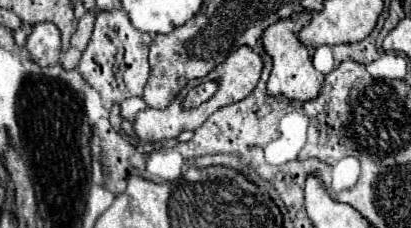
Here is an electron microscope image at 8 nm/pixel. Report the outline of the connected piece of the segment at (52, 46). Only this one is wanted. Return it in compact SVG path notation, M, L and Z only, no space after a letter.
M51 22L35 24L31 36L27 38L27 52L31 60L43 68L59 64L61 58L61 38L59 30Z

